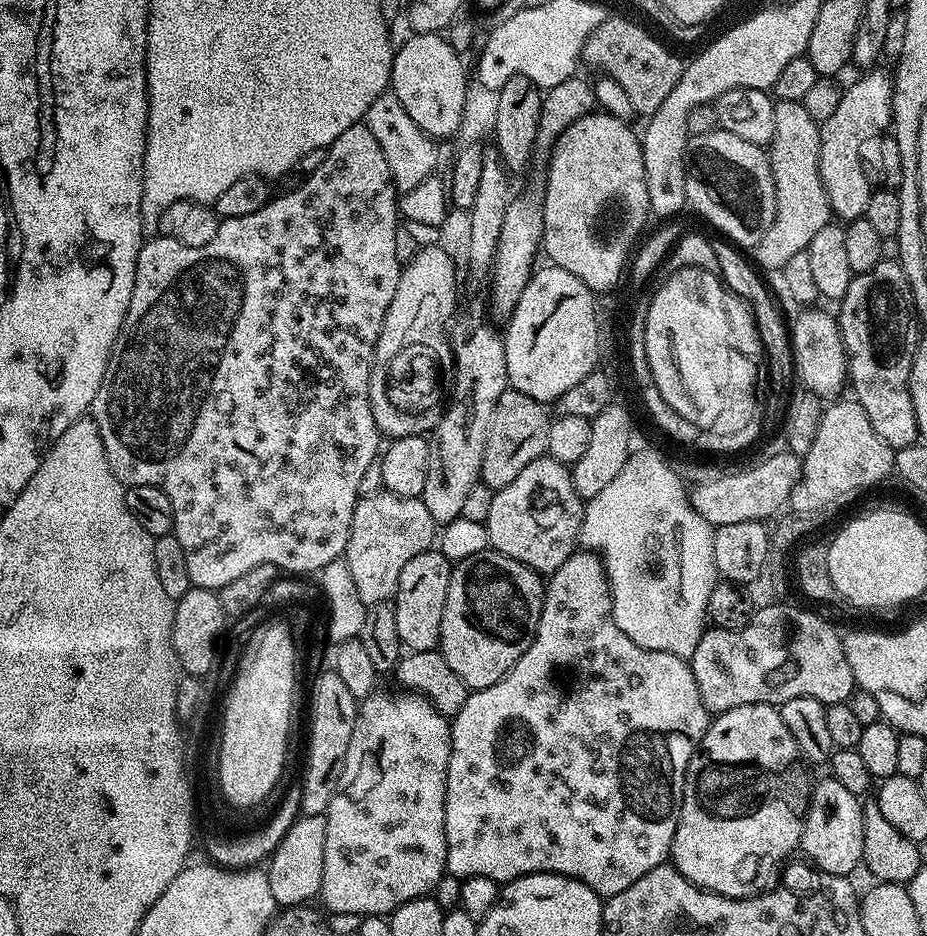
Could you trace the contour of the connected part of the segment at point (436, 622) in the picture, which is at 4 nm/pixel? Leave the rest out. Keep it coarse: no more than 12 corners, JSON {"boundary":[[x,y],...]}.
{"boundary":[[414,554],[394,603],[408,652],[440,643],[453,561]]}

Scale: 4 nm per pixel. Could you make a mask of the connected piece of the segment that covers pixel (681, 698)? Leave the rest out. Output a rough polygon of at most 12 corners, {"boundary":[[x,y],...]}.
{"boundary":[[595,552],[451,717],[447,875],[669,859],[710,713]]}

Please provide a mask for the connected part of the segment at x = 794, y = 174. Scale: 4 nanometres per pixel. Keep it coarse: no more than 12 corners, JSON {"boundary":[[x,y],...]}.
{"boundary":[[776,100],[776,213],[754,249],[779,273],[833,219],[820,124]]}

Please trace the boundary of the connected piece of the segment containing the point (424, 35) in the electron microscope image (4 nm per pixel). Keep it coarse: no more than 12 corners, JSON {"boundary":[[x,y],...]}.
{"boundary":[[409,35],[390,91],[425,135],[455,137],[470,83],[443,35]]}

